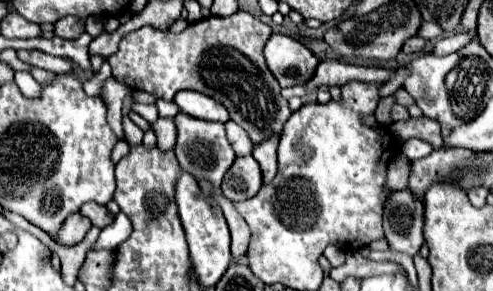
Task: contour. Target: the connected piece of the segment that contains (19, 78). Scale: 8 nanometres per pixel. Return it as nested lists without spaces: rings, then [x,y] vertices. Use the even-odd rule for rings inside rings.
[[[18,71],[16,73],[16,85],[22,91],[22,95],[28,97],[28,99],[36,99],[42,93],[42,85],[36,83],[34,77],[30,73],[26,73],[26,71]]]

